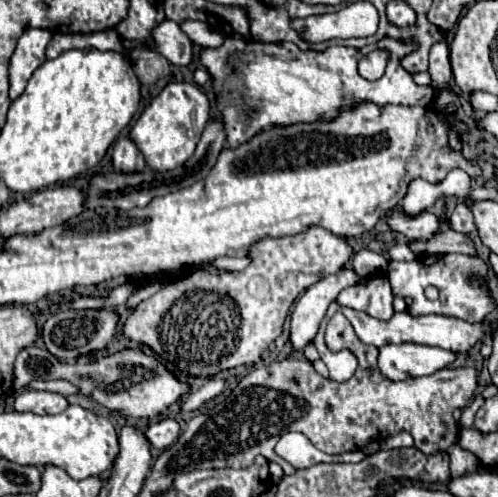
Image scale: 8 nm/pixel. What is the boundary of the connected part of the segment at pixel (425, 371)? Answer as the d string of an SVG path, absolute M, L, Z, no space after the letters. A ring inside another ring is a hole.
M388 343L378 347L378 369L390 381L430 375L454 361L454 353L416 343Z

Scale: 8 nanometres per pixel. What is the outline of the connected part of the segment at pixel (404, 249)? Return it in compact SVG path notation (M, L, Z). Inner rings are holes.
M392 245L388 249L388 257L394 259L394 261L412 261L414 253L410 253L408 245Z

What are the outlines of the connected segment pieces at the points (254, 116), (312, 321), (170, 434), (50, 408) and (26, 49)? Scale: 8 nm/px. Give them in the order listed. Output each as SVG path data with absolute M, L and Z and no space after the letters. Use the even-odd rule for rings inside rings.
M228 37L224 43L216 49L210 47L200 47L198 49L198 59L200 63L210 71L214 91L216 91L216 107L222 115L224 129L226 129L226 145L228 147L238 147L240 143L250 141L258 131L270 127L270 125L292 125L292 123L312 123L314 119L334 119L338 109L342 105L352 105L356 101L374 101L376 105L420 105L420 107L430 107L432 105L432 87L420 87L412 81L412 75L402 69L400 59L414 51L414 43L400 43L392 39L382 39L374 45L366 45L362 49L354 47L328 47L324 51L314 51L314 49L300 49L294 43L260 43L260 41L230 41ZM374 49L384 49L388 51L388 63L386 71L378 81L366 81L358 73L358 61L368 55Z
M340 269L334 275L322 277L298 297L290 323L290 341L296 351L302 351L314 339L328 305L336 301L338 293L358 283L358 279L360 277L352 269Z
M164 419L158 421L156 425L150 425L146 429L146 437L152 443L152 447L156 449L166 449L170 447L180 435L180 425L174 419Z
M24 389L14 399L14 409L20 413L36 413L36 415L56 415L68 407L68 401L58 393L48 391L30 391Z
M26 29L20 35L8 69L8 79L10 79L8 95L12 101L22 95L22 89L26 87L26 77L30 77L30 73L34 73L34 69L38 69L38 65L46 61L44 51L46 51L46 41L50 41L50 37L52 33L46 29Z

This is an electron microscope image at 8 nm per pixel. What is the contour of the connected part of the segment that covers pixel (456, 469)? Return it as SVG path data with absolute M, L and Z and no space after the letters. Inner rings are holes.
M454 445L448 449L448 455L450 455L450 471L452 471L452 477L460 477L462 473L474 473L482 467L482 463L478 461L478 457L474 457L474 453Z

